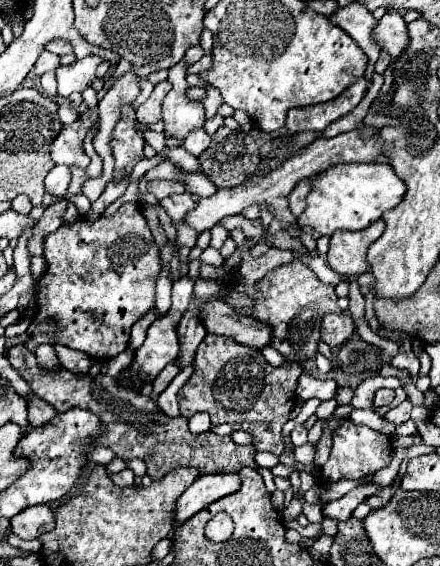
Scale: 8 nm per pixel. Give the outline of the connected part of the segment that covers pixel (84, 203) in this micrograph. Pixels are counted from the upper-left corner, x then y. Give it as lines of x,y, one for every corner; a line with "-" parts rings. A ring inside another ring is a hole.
79,193
77,195
71,195
66,199
75,204
78,211
80,211
81,216
87,216
91,208
91,202
86,196
84,196
82,193

